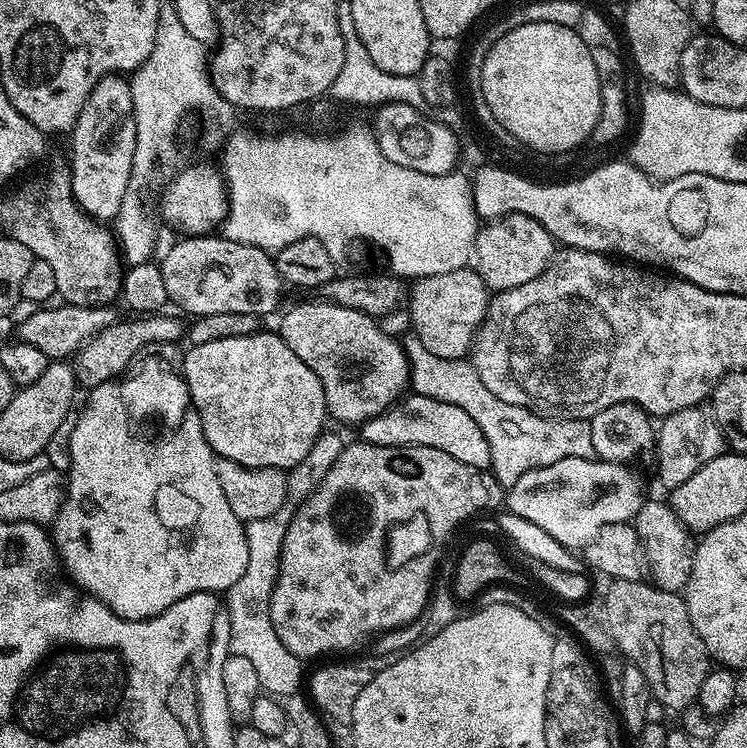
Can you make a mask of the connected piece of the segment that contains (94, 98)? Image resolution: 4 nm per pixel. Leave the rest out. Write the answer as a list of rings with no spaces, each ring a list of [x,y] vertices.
[[[123,75],[104,76],[94,86],[82,114],[78,114],[76,124],[70,133],[72,139],[72,196],[78,202],[80,209],[93,221],[112,222],[119,213],[122,198],[130,186],[131,163],[134,161],[135,124],[134,107],[131,101],[131,86]]]

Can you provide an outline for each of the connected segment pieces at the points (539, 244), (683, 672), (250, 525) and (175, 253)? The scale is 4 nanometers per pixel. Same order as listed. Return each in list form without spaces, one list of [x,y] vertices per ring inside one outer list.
[[[505,216],[502,220],[485,223],[476,233],[476,247],[474,249],[474,267],[489,289],[505,292],[514,286],[522,286],[538,274],[545,272],[554,259],[554,241],[549,232],[537,220],[529,216]]]
[[[613,580],[607,585],[608,593],[604,596],[602,619],[610,638],[616,644],[617,653],[625,661],[637,664],[650,682],[650,690],[658,702],[668,710],[691,709],[696,704],[698,690],[702,690],[702,681],[710,670],[710,657],[702,638],[690,622],[688,607],[680,592],[667,592],[644,580]]]
[[[281,510],[275,512],[270,518],[250,520],[245,523],[244,533],[246,534],[246,546],[248,547],[246,571],[242,574],[242,578],[238,578],[238,582],[234,582],[226,593],[227,620],[230,622],[231,655],[238,658],[247,658],[254,665],[254,671],[258,674],[261,689],[267,695],[277,698],[297,695],[301,691],[300,679],[304,676],[304,668],[300,665],[303,664],[301,657],[290,654],[290,650],[286,650],[286,646],[282,646],[282,642],[270,622],[270,598],[276,585],[276,576],[280,573],[280,547],[288,529],[289,519],[289,513]]]
[[[205,234],[202,236],[190,236],[185,235],[180,238],[180,241],[165,254],[164,260],[159,261],[160,269],[162,270],[162,279],[166,282],[166,294],[169,301],[173,305],[177,304],[184,312],[189,312],[189,317],[195,318],[197,316],[205,316],[206,314],[254,314],[261,318],[267,318],[272,311],[280,304],[280,295],[286,291],[286,285],[284,279],[278,274],[276,269],[276,262],[273,253],[263,252],[258,250],[258,246],[250,246],[249,244],[243,244],[242,242],[230,242],[225,240],[216,234]]]

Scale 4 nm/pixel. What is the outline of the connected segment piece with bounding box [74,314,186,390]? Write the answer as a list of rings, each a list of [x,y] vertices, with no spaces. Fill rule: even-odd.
[[[148,314],[141,318],[130,318],[126,324],[118,322],[102,334],[98,334],[89,342],[81,346],[79,352],[74,357],[74,367],[76,369],[76,379],[81,385],[85,384],[85,389],[91,390],[99,384],[106,384],[117,379],[116,375],[124,367],[131,365],[151,344],[163,346],[177,343],[185,335],[185,321],[175,320],[169,314]]]

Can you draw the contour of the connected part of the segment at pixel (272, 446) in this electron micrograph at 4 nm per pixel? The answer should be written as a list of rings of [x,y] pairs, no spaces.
[[[261,330],[254,334],[246,334],[242,338],[218,338],[218,342],[191,345],[184,354],[182,377],[188,384],[191,407],[202,422],[202,434],[212,447],[213,453],[221,460],[236,462],[246,468],[291,470],[295,464],[302,462],[302,458],[306,458],[306,454],[310,454],[310,446],[314,446],[314,442],[325,431],[324,420],[326,421],[328,416],[328,407],[322,394],[322,382],[318,382],[318,374],[314,374],[314,370],[310,370],[310,366],[306,366],[306,362],[302,362],[302,358],[298,358],[298,354],[294,354],[294,350],[290,350],[290,346],[286,346],[284,339],[275,331]]]

